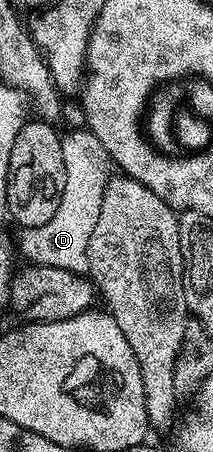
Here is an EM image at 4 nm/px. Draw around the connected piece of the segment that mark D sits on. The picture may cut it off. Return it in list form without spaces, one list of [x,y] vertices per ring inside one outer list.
[[[87,128],[72,130],[63,135],[62,160],[65,162],[65,184],[57,211],[41,227],[26,227],[19,231],[19,253],[37,266],[66,268],[72,274],[88,274],[86,248],[90,248],[90,236],[94,224],[98,224],[98,212],[102,212],[102,196],[110,177],[109,159],[101,150],[98,140]]]

